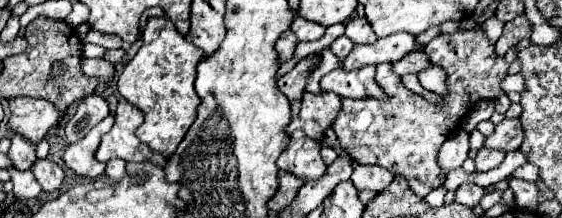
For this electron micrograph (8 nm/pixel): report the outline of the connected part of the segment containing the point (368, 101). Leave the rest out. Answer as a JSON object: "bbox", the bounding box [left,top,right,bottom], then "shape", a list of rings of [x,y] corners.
{"bbox":[334,26,508,198],"shape":[[[480,26],[458,30],[454,34],[440,34],[425,46],[424,51],[434,65],[446,72],[448,94],[442,96],[444,106],[408,90],[400,78],[390,72],[390,64],[378,64],[374,80],[384,90],[386,98],[342,98],[342,114],[338,112],[338,118],[334,120],[338,142],[356,164],[376,164],[392,174],[404,176],[410,188],[422,198],[430,190],[440,188],[446,180],[446,172],[438,166],[440,146],[460,126],[460,120],[476,102],[496,100],[504,94],[500,82],[508,74],[508,62],[504,56],[496,56],[494,44],[486,38]]]}

